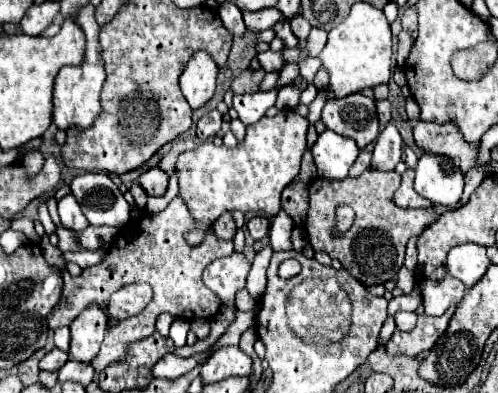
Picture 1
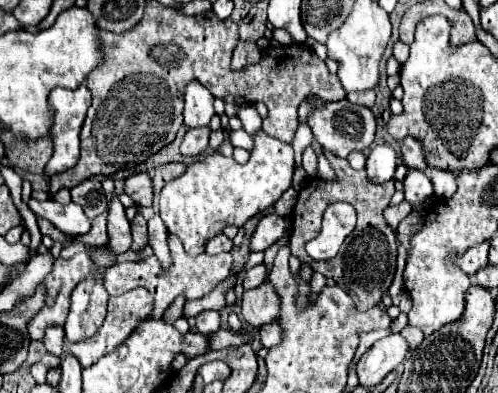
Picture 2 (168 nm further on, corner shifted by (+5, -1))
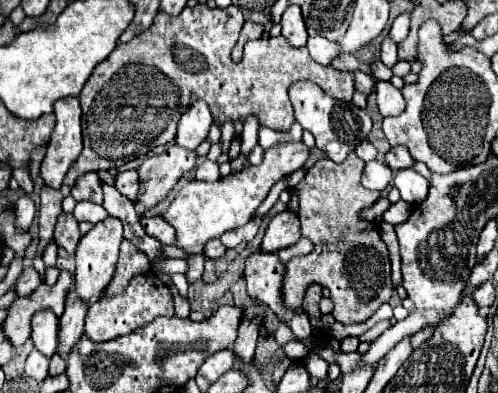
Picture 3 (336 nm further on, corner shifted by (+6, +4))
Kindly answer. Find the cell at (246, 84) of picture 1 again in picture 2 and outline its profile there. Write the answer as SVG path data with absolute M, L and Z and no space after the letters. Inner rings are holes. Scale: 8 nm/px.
M239 43L233 51L233 61L231 61L231 69L233 71L241 71L247 65L255 65L261 61L261 51L255 43Z

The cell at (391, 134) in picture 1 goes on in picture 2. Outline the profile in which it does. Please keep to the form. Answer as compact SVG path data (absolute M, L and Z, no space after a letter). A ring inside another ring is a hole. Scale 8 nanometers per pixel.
M381 143L371 149L371 155L367 157L367 177L373 183L391 181L397 167L397 153L389 143Z

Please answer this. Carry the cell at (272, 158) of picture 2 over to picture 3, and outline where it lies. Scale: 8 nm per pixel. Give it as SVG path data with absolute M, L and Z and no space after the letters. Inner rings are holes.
M284 144L276 146L264 152L264 160L260 166L248 166L240 172L234 172L230 176L224 176L216 182L188 182L170 208L166 210L164 218L176 228L176 248L186 250L188 254L200 254L204 244L212 238L220 238L224 232L236 230L252 220L258 206L266 200L270 188L284 176L292 174L294 170L302 168L308 160L310 150L302 144Z

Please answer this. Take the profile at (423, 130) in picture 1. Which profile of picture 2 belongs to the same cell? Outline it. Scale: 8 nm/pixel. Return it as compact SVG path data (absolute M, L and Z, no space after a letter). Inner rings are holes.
M407 137L401 141L401 159L407 167L413 167L413 169L425 171L425 167L427 167L423 145L415 137Z

